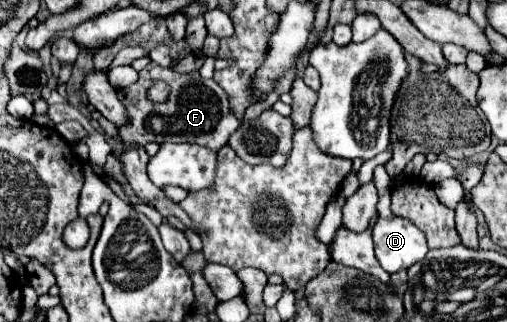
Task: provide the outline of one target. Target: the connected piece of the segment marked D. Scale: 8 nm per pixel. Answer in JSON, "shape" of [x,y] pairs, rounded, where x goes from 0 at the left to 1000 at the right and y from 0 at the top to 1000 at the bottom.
{"shape":[[[746,512],[736,534],[736,565],[748,599],[748,624],[744,630],[744,658],[748,665],[748,680],[736,705],[736,748],[740,748],[740,792],[751,817],[751,829],[763,842],[763,848],[779,848],[787,835],[803,835],[811,829],[815,817],[830,811],[846,767],[842,767],[842,742],[838,742],[838,724],[819,705],[811,686],[795,680],[795,674],[775,674],[769,649],[771,634],[771,590],[769,562],[771,553],[761,534],[757,512]]]}

